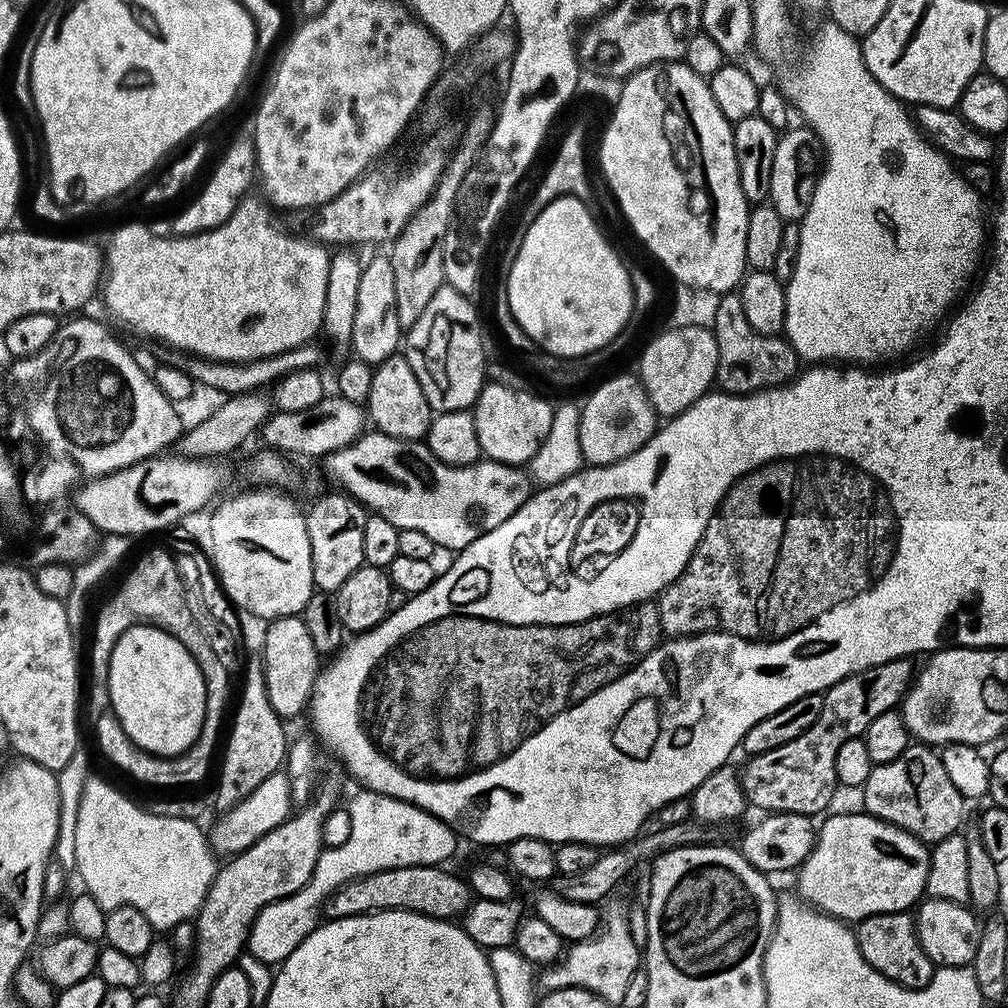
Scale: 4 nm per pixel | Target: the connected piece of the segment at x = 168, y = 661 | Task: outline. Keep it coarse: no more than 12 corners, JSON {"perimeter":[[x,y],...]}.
{"perimeter":[[120,635],[111,711],[153,756],[201,739],[206,686],[176,637]]}

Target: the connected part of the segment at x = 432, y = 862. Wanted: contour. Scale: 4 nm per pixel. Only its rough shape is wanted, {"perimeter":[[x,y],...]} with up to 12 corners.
{"perimeter":[[360,790],[350,838],[293,896],[268,903],[247,951],[283,963],[333,892],[391,868],[443,865],[457,833],[416,804]]}

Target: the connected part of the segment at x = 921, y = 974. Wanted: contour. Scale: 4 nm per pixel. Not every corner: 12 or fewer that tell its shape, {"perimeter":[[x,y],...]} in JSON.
{"perimeter":[[908,912],[855,925],[862,958],[903,988],[924,988],[933,962]]}

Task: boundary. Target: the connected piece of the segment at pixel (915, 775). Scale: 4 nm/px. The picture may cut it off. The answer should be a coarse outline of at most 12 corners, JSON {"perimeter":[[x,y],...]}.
{"perimeter":[[913,743],[873,766],[863,811],[929,846],[966,801],[940,752]]}

